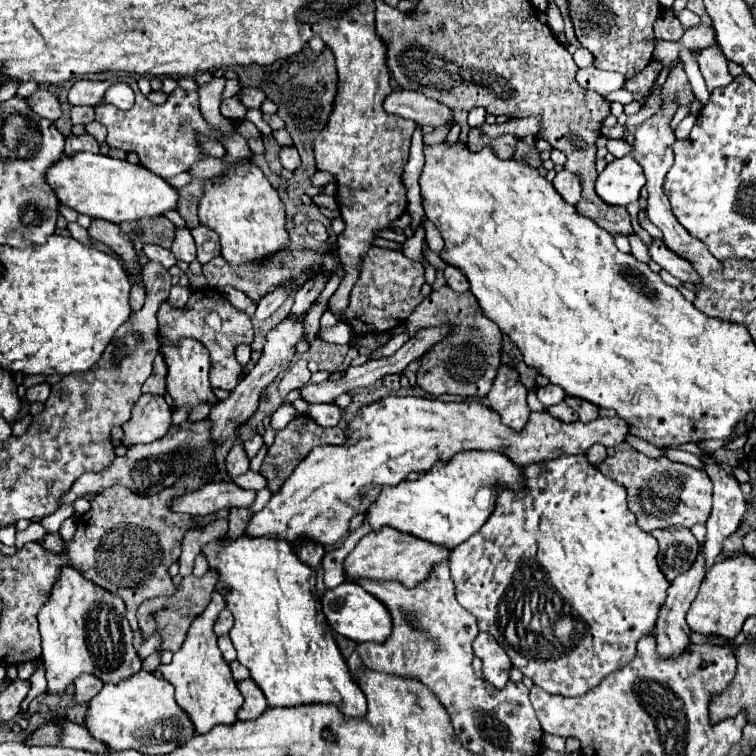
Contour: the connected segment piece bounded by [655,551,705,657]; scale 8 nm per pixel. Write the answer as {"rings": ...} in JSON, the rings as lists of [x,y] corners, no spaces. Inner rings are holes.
{"rings":[[[701,551],[683,575],[671,581],[667,589],[667,601],[661,607],[661,615],[657,619],[657,651],[665,657],[677,657],[689,645],[691,629],[685,623],[685,613],[697,597],[699,585],[705,577],[705,559],[701,559]]]}

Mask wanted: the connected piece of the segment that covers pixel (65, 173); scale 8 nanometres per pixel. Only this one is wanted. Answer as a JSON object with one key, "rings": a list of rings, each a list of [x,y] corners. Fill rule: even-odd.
{"rings":[[[75,153],[75,155],[63,155],[53,167],[49,167],[45,181],[51,183],[59,205],[67,205],[75,209],[77,213],[83,213],[91,219],[103,219],[109,223],[123,223],[123,221],[137,221],[141,217],[159,217],[169,209],[175,209],[177,205],[177,191],[167,185],[159,175],[147,171],[141,163],[133,165],[129,161],[113,159],[109,155],[93,155],[93,153]]]}

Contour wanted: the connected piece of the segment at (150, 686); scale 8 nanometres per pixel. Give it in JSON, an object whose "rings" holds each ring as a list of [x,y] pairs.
{"rings":[[[139,671],[117,685],[105,683],[105,687],[89,701],[85,729],[93,735],[93,739],[105,743],[109,751],[137,749],[145,755],[171,753],[195,735],[191,719],[175,703],[173,691],[171,683],[157,679],[147,671]]]}

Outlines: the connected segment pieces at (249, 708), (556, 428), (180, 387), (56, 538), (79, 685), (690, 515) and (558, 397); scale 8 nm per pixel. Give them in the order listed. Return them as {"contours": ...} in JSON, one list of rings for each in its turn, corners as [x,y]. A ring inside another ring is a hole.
{"contours":[[[[245,679],[241,683],[237,683],[241,695],[243,695],[243,707],[237,713],[239,721],[247,721],[247,719],[257,719],[265,707],[267,707],[267,699],[263,695],[263,691],[253,683],[253,679]]],[[[387,395],[357,411],[355,419],[347,425],[347,441],[343,445],[315,447],[297,465],[281,491],[253,515],[247,533],[253,537],[281,535],[281,539],[293,545],[307,537],[329,545],[347,533],[351,517],[365,513],[383,487],[401,483],[409,473],[425,473],[437,461],[445,461],[459,451],[497,451],[515,459],[517,465],[525,465],[555,459],[561,453],[587,453],[595,443],[615,447],[625,441],[627,433],[629,425],[621,417],[595,419],[591,423],[563,423],[547,411],[531,413],[527,427],[513,431],[501,423],[497,411],[483,403],[443,403],[439,399]]],[[[159,337],[159,353],[165,359],[167,365],[167,393],[173,397],[177,405],[191,405],[197,407],[199,403],[217,403],[217,397],[211,391],[209,385],[209,351],[193,339],[179,339],[179,341],[169,341],[165,337]]],[[[59,532],[54,534],[46,534],[42,539],[37,541],[43,548],[55,554],[61,553],[65,548],[65,543]]],[[[79,675],[77,681],[73,681],[73,685],[75,685],[75,701],[77,703],[87,703],[103,687],[101,679],[97,679],[93,675]]],[[[635,449],[617,451],[615,455],[607,457],[599,465],[601,473],[611,477],[613,481],[621,483],[627,489],[627,503],[629,509],[635,513],[637,523],[643,531],[665,529],[673,525],[693,527],[697,523],[705,523],[711,511],[711,479],[689,465],[673,463],[665,457],[649,459]]],[[[549,383],[549,385],[537,389],[537,397],[543,403],[543,407],[551,407],[551,405],[557,405],[557,403],[561,403],[565,399],[565,391],[561,387]]]]}

